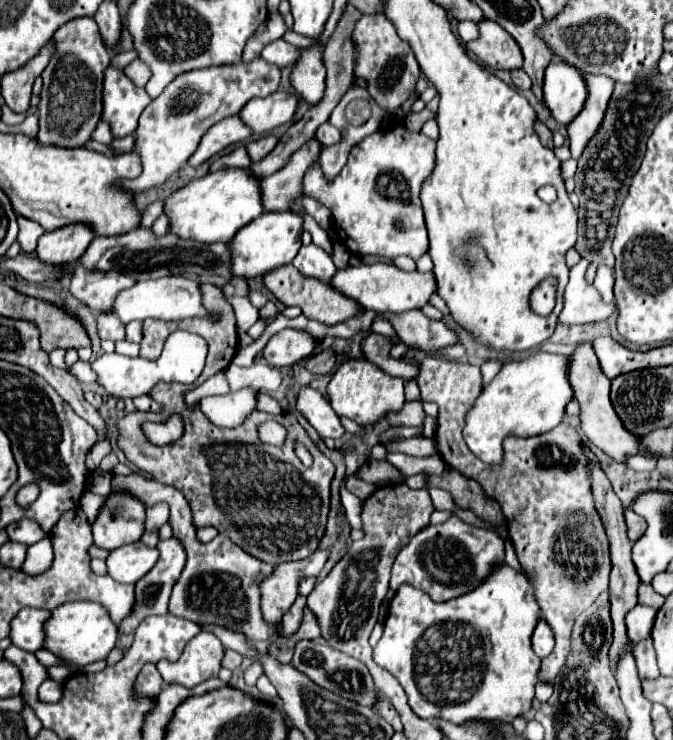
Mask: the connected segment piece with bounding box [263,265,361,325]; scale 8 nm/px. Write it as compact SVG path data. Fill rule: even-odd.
M293 265L279 267L277 271L269 271L267 275L263 275L263 283L281 303L297 305L297 307L301 307L301 311L305 313L307 319L317 319L319 323L325 323L325 325L335 325L335 323L347 321L361 311L359 303L353 303L353 299L329 289L329 285L325 285L317 279L301 275Z

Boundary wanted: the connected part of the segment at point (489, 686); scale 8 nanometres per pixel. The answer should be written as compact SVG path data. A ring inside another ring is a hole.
M505 561L493 567L489 579L471 593L445 603L423 599L423 591L413 585L401 585L391 599L383 623L385 631L373 649L373 659L401 683L409 707L423 719L443 717L451 723L465 723L469 719L513 721L517 715L529 711L535 695L541 659L531 649L531 635L539 619L541 607L535 599L535 587L529 583L529 575L525 575L525 569L509 567Z

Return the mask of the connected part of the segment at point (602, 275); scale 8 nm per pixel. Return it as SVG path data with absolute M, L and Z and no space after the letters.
M601 265L601 267L597 269L597 277L595 277L593 287L599 291L603 303L613 303L613 299L615 299L615 297L613 297L613 273L611 273L609 267Z

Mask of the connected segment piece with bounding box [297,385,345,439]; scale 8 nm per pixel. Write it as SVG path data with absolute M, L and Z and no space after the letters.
M303 385L297 393L297 411L313 425L313 429L323 437L333 437L339 439L343 437L345 429L337 417L337 413L333 411L333 407L329 407L329 401L313 387Z

